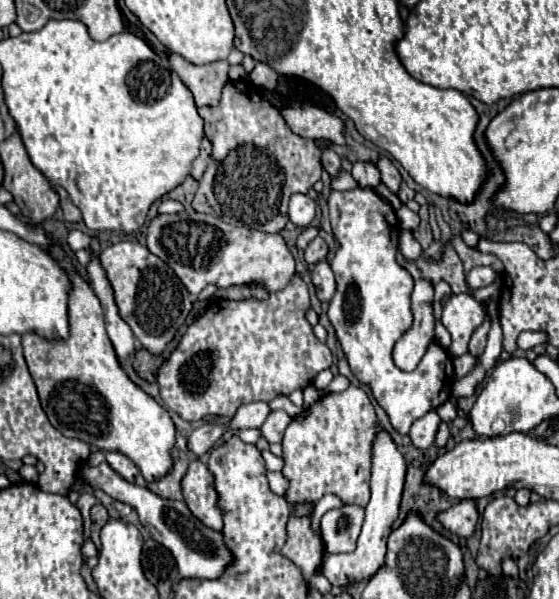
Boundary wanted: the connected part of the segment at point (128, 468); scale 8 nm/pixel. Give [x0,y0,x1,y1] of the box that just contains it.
[106,452,138,482]

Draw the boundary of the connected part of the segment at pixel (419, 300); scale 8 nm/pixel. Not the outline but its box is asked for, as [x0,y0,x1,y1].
[394,280,434,372]

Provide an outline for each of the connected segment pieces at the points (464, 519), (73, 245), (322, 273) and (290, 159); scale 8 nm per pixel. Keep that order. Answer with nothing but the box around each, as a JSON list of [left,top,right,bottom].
[[438,500,480,538],[67,230,92,252],[310,262,336,300],[192,80,322,232]]

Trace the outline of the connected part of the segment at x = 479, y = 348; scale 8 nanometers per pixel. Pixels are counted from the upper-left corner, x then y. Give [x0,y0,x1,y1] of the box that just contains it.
[470,318,490,356]

